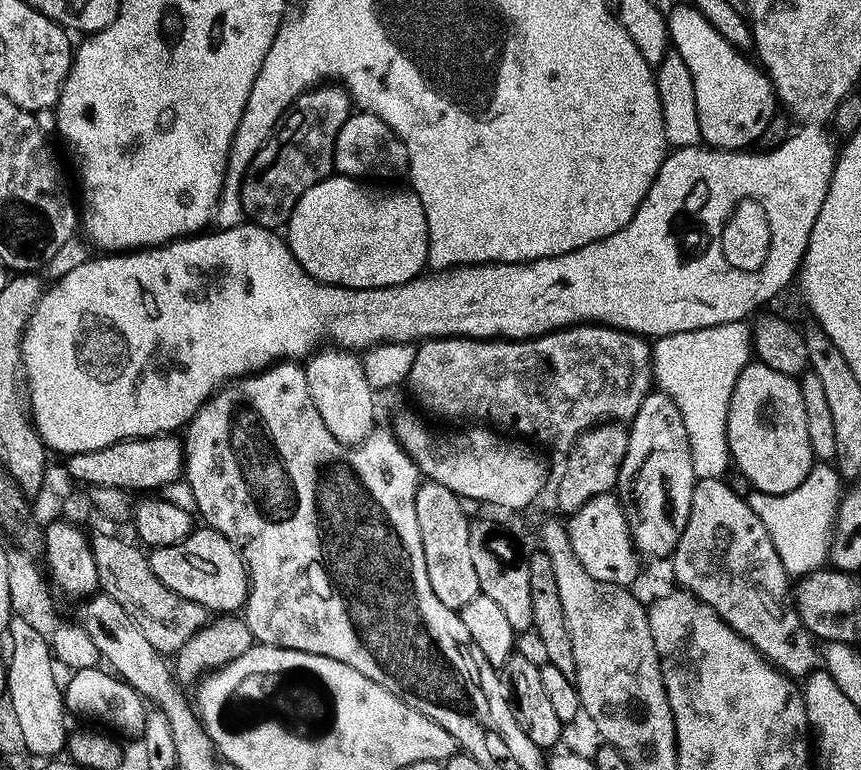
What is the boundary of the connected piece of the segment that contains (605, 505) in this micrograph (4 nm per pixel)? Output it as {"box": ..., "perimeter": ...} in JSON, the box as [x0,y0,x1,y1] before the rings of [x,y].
{"box":[566,495,642,588],"perimeter":[[[615,495],[590,498],[577,512],[567,517],[566,527],[574,555],[578,562],[582,562],[590,578],[598,578],[598,582],[610,582],[623,588],[628,588],[634,582],[642,567],[642,557],[636,551],[628,520],[624,517],[624,508]]]}

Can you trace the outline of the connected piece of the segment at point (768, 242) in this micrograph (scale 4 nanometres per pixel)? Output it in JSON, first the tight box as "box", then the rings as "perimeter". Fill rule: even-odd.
{"box":[20,126,838,454],"perimeter":[[[800,126],[797,129],[793,136],[786,137],[777,148],[772,148],[769,152],[707,146],[669,151],[646,198],[642,198],[638,210],[634,210],[634,218],[630,218],[630,222],[626,222],[622,230],[598,242],[590,242],[590,246],[578,246],[578,250],[570,250],[570,254],[558,254],[525,264],[465,264],[458,268],[421,274],[405,284],[385,288],[343,288],[337,284],[321,284],[294,258],[294,254],[288,249],[287,239],[279,231],[251,222],[185,236],[161,244],[159,248],[93,255],[82,262],[82,266],[70,270],[70,274],[45,287],[43,296],[36,303],[36,309],[32,311],[28,325],[24,328],[24,337],[20,339],[20,362],[32,422],[44,439],[45,449],[53,453],[64,452],[63,454],[94,451],[120,440],[172,434],[183,429],[192,415],[225,384],[283,360],[299,361],[317,351],[318,346],[325,342],[345,350],[367,350],[376,344],[411,344],[435,340],[437,336],[465,336],[475,340],[531,340],[533,336],[545,336],[548,332],[568,328],[571,324],[604,324],[607,328],[635,332],[637,336],[659,338],[747,321],[748,315],[751,317],[759,313],[763,304],[770,303],[791,280],[793,283],[797,279],[800,265],[804,263],[804,252],[808,248],[810,230],[814,230],[818,210],[822,210],[822,202],[826,202],[826,190],[832,181],[832,171],[838,155],[837,145],[832,145],[833,137],[820,126]]]}

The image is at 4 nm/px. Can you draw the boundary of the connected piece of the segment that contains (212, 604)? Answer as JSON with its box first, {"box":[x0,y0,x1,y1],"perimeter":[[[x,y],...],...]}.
{"box":[147,526,248,614],"perimeter":[[[200,526],[176,545],[152,548],[147,553],[150,570],[174,594],[198,602],[212,614],[236,614],[243,609],[248,597],[248,571],[240,551],[222,534]]]}

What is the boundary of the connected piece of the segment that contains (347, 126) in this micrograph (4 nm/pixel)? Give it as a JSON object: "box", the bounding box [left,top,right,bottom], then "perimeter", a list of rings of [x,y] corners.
{"box":[333,110,408,182],"perimeter":[[[356,110],[349,115],[348,121],[338,130],[338,138],[334,142],[333,169],[339,175],[350,176],[365,182],[396,182],[399,176],[403,177],[408,171],[408,155],[406,146],[374,114],[363,110]]]}

